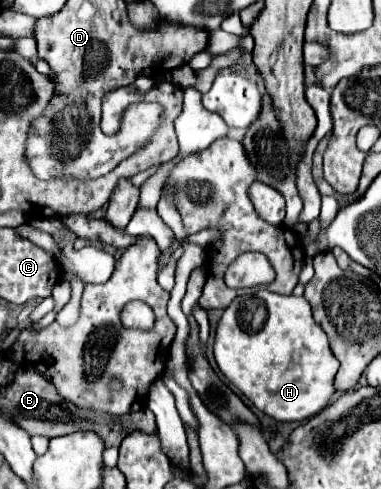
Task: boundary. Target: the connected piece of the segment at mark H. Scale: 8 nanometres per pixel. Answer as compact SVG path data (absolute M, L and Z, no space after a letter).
M257 290L253 294L237 296L225 308L223 316L217 322L213 352L223 376L233 386L237 386L261 412L279 422L303 422L315 416L329 404L329 398L335 392L333 378L339 362L329 350L325 332L319 328L319 324L315 324L309 302L301 296L281 296L269 290Z

